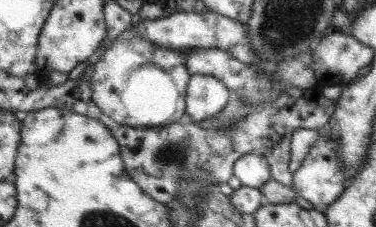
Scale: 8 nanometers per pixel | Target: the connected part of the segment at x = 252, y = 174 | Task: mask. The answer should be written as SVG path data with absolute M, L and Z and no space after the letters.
M243 154L234 163L231 175L239 178L243 186L260 188L270 180L269 162L259 154Z

